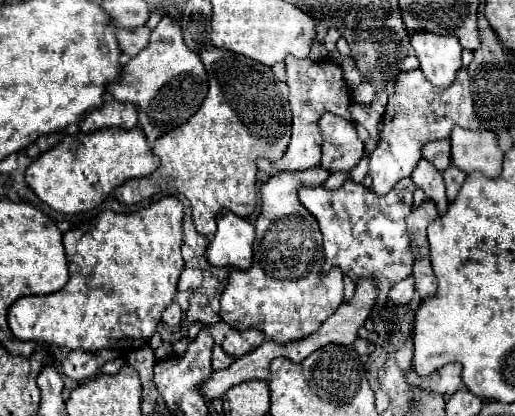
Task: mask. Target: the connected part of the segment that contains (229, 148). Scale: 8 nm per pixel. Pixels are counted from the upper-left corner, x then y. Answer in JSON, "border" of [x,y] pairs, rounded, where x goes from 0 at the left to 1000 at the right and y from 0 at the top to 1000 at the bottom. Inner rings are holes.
{"border":[[[414,118],[394,123],[390,147],[406,180],[406,224],[390,252],[390,262],[359,296],[336,310],[336,320],[320,320],[320,329],[309,329],[297,349],[297,368],[313,382],[313,401],[293,416],[289,425],[250,430],[243,445],[231,445],[223,454],[223,474],[235,488],[258,493],[293,478],[305,464],[317,459],[348,459],[355,464],[371,498],[375,498],[375,536],[379,550],[390,565],[414,565],[417,560],[417,517],[425,502],[441,498],[452,512],[480,522],[495,502],[495,440],[499,440],[499,401],[495,387],[503,377],[518,382],[546,382],[565,329],[565,262],[557,248],[557,200],[542,195],[526,161],[507,156],[483,137],[460,132],[441,118]]]}

